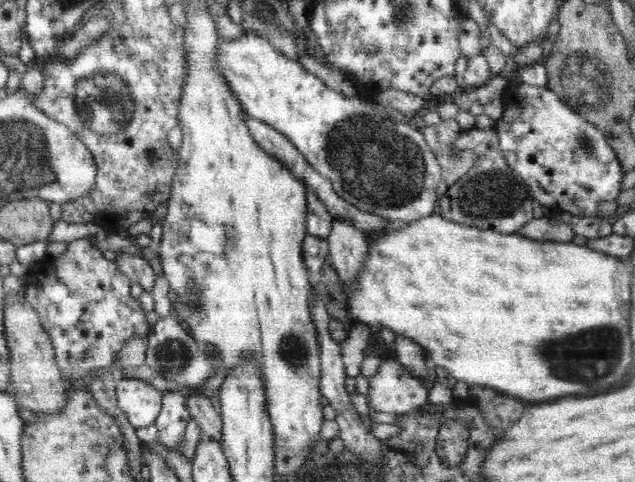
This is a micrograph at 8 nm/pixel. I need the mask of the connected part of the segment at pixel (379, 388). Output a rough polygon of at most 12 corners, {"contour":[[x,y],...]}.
{"contour":[[396,359],[370,376],[373,412],[403,415],[429,402],[431,386]]}

